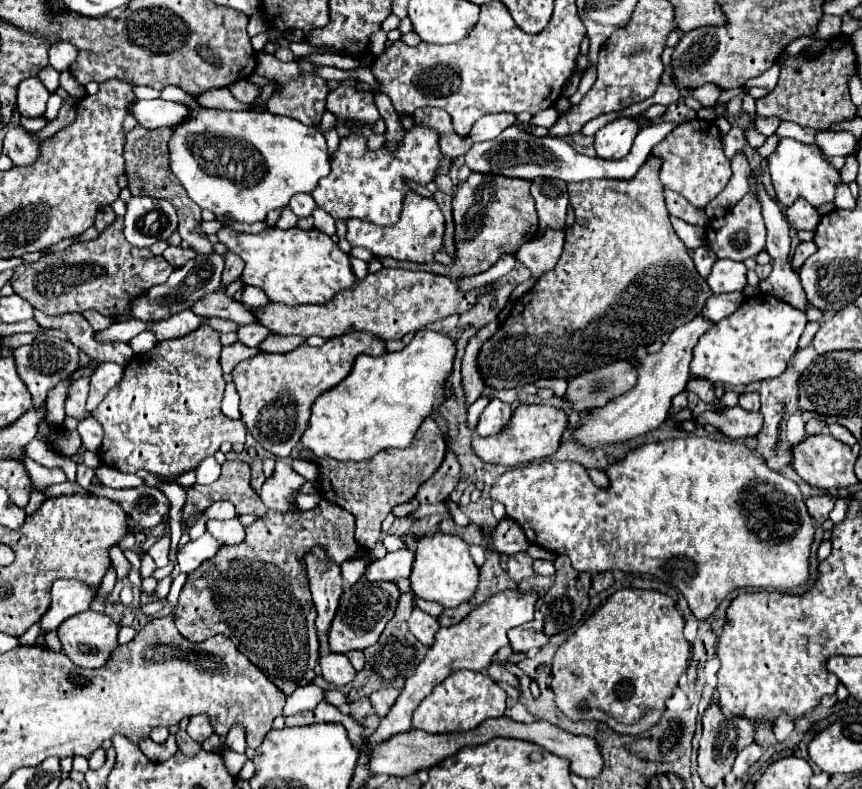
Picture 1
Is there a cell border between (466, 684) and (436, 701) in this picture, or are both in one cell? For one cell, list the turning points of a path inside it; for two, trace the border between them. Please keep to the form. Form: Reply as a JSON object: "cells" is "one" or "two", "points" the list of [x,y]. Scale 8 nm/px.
{"cells":"one","points":[[466,696]]}

